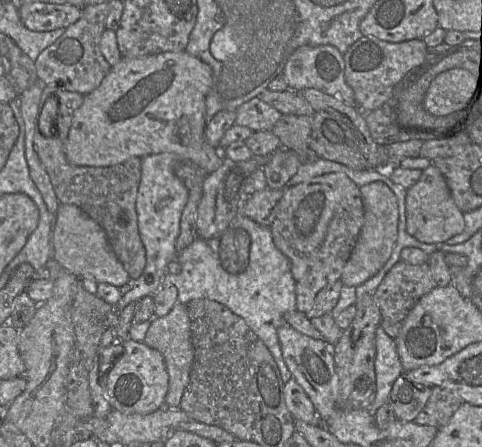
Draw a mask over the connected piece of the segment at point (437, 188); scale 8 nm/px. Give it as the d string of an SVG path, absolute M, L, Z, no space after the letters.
M433 164L422 171L419 180L406 190L406 231L426 244L446 243L465 228L463 212L455 204L446 179Z

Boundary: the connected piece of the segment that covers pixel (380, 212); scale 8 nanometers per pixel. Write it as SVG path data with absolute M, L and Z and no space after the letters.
M381 181L360 187L364 206L364 223L352 253L342 271L340 280L344 286L357 287L379 272L385 265L398 236L398 202L392 190Z

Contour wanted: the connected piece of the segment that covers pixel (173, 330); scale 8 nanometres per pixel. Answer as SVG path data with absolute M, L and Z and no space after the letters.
M177 302L167 315L156 317L151 322L143 342L147 346L158 350L164 357L169 375L169 389L165 398L165 407L180 408L181 399L189 382L194 360L190 318L186 305Z

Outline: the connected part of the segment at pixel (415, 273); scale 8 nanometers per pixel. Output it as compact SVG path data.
M397 262L374 292L382 319L402 322L417 301L436 287L427 263L411 265Z

